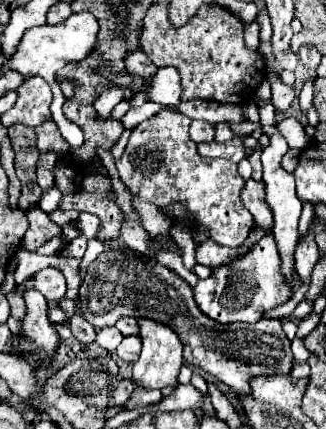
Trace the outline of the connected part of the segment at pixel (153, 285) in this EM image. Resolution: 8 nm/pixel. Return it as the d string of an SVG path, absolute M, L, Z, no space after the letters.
M131 249L125 251L105 251L101 253L85 271L85 279L79 287L79 297L81 297L81 307L83 307L83 317L95 327L113 327L121 317L135 317L143 319L149 317L153 321L159 321L167 327L171 327L177 337L181 339L185 347L185 361L189 365L201 367L203 371L215 375L219 381L235 389L239 395L249 395L251 387L249 381L251 377L273 377L273 375L289 375L293 367L293 353L291 353L291 341L281 329L279 319L263 319L251 325L243 323L231 323L231 325L219 325L217 321L211 321L199 305L195 305L193 291L187 281L177 277L171 269L145 269L145 255L135 253Z

